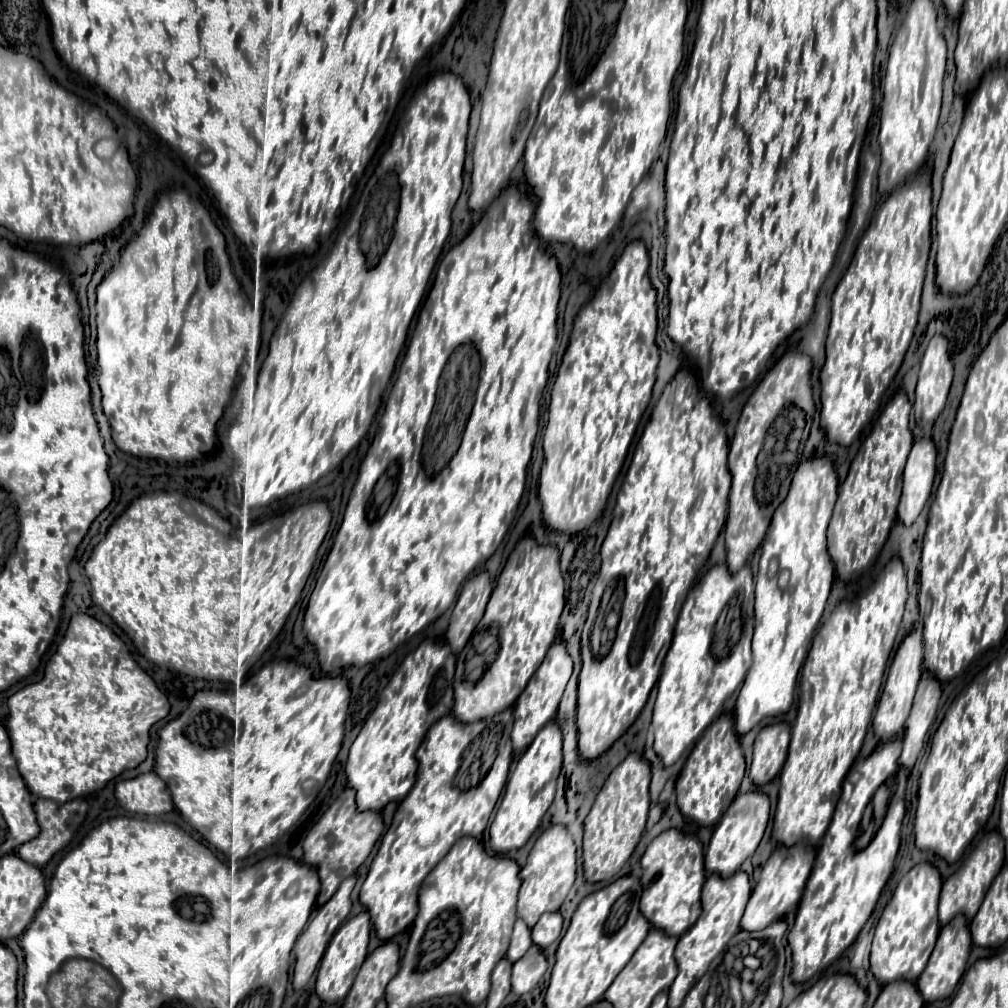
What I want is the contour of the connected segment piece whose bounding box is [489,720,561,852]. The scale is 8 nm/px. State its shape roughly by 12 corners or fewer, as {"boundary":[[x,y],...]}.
{"boundary":[[561,728],[521,754],[495,812],[491,848],[521,848],[553,802]]}

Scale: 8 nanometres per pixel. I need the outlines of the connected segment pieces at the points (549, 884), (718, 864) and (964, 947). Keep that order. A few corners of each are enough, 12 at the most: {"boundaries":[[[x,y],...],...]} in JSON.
{"boundaries":[[[567,826],[537,838],[519,872],[517,916],[531,928],[575,882]],[[739,792],[713,828],[705,870],[737,872],[759,846],[769,796]],[[957,914],[915,982],[925,1002],[953,994],[971,950]]]}

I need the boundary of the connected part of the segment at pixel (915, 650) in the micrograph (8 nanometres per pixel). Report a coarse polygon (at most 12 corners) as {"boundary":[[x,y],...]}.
{"boundary":[[923,638],[899,644],[873,730],[881,742],[905,730],[921,678]]}

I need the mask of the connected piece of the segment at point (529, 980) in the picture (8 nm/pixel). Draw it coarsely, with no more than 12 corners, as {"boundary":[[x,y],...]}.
{"boundary":[[533,944],[513,964],[511,990],[525,994],[547,970],[543,950]]}

